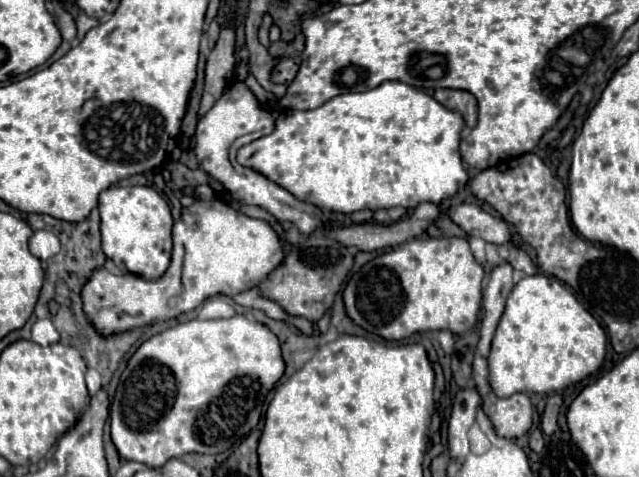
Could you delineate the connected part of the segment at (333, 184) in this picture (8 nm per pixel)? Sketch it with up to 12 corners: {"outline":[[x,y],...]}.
{"outline":[[404,82],[282,110],[238,162],[320,210],[468,182],[462,114]]}

